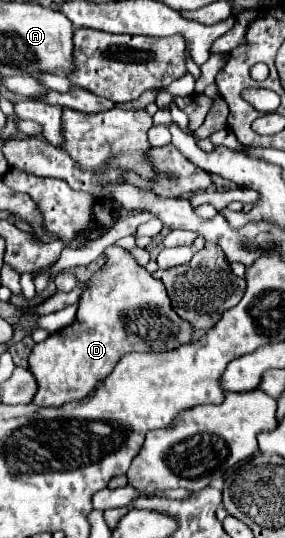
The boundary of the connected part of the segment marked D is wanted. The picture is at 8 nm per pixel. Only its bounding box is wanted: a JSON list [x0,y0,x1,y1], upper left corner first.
[29,245,193,407]

